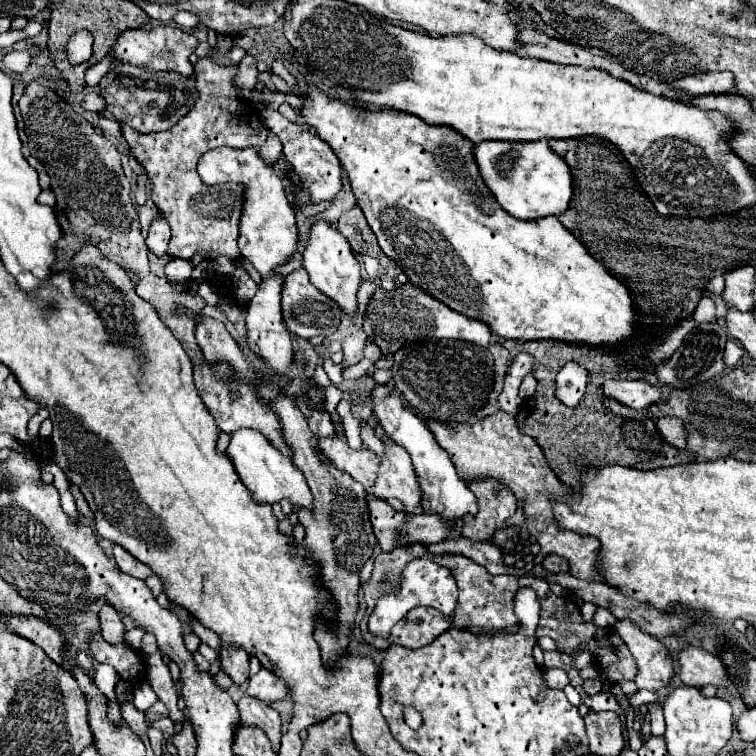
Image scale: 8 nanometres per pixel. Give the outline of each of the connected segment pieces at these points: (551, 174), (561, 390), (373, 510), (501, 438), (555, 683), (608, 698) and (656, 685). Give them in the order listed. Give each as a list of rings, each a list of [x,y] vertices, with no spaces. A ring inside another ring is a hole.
[[[546,140],[530,144],[480,142],[474,146],[474,158],[482,180],[508,214],[520,220],[536,220],[566,212],[572,198],[570,168],[548,148]]]
[[[570,362],[556,376],[556,392],[554,392],[554,396],[564,406],[572,408],[582,400],[584,390],[586,390],[586,380],[588,380],[586,368],[582,368],[576,362]]]
[[[366,496],[368,502],[368,510],[370,510],[370,522],[374,528],[374,536],[376,542],[380,544],[382,552],[390,552],[394,550],[396,544],[396,528],[404,524],[406,514],[404,512],[394,512],[394,508],[376,496]]]
[[[494,412],[476,424],[444,424],[436,420],[426,420],[426,426],[434,434],[436,442],[450,454],[458,476],[464,482],[496,478],[518,498],[522,512],[526,516],[528,532],[538,540],[542,554],[558,554],[570,562],[570,574],[582,580],[596,580],[596,560],[600,542],[590,536],[580,536],[570,530],[560,530],[552,514],[552,502],[548,496],[568,496],[570,488],[554,476],[552,468],[546,464],[542,448],[530,436],[522,434],[516,424],[516,416],[508,412]]]
[[[544,668],[544,682],[551,689],[564,689],[569,684],[568,675],[560,668]]]
[[[600,692],[600,694],[594,694],[594,696],[586,696],[586,698],[584,698],[584,704],[586,704],[588,710],[594,710],[594,712],[598,712],[598,710],[612,710],[612,712],[616,712],[620,718],[624,718],[622,708],[620,708],[620,704],[616,702],[616,698],[614,698],[612,692]]]
[[[618,620],[614,630],[628,644],[638,664],[638,676],[634,678],[638,688],[658,692],[672,682],[674,668],[666,646],[654,636],[642,632],[632,620]]]

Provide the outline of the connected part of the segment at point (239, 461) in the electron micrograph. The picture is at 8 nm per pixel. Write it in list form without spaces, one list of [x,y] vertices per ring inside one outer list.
[[[248,428],[234,432],[226,452],[232,458],[240,480],[244,482],[244,486],[248,488],[248,492],[256,504],[272,506],[276,502],[288,500],[290,504],[294,504],[298,508],[312,510],[312,494],[310,494],[304,474],[290,462],[290,458],[282,456],[282,452],[278,452],[278,448],[274,448],[260,432],[254,432]]]

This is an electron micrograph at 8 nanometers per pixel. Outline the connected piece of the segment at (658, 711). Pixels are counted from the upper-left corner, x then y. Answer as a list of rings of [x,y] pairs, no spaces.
[[[652,704],[648,706],[648,718],[650,718],[650,726],[652,726],[652,734],[664,734],[664,716],[662,716],[662,706],[660,704]]]

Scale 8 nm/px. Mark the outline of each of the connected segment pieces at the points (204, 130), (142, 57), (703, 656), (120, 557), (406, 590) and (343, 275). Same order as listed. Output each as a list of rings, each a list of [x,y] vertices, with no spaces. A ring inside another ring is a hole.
[[[212,58],[198,60],[198,64],[196,64],[196,88],[198,88],[200,98],[198,98],[194,110],[182,122],[178,122],[176,126],[172,126],[166,132],[154,132],[154,134],[140,134],[140,132],[134,132],[132,128],[122,126],[122,134],[124,134],[132,154],[144,166],[144,170],[152,182],[150,198],[156,204],[160,216],[170,224],[172,240],[170,240],[168,254],[172,258],[192,258],[196,252],[202,254],[204,258],[210,258],[210,260],[216,260],[218,256],[226,256],[230,260],[240,258],[240,250],[238,250],[236,240],[238,240],[238,220],[240,220],[240,210],[242,210],[242,186],[238,186],[238,184],[222,184],[222,186],[202,184],[202,180],[196,172],[196,162],[206,150],[218,148],[218,146],[230,146],[230,148],[258,146],[260,156],[272,164],[278,160],[278,156],[282,152],[280,138],[276,134],[272,134],[258,120],[256,108],[250,102],[240,102],[234,98],[236,72],[238,72],[238,66],[218,66],[212,62]]]
[[[158,26],[150,30],[136,28],[136,30],[126,30],[118,36],[116,44],[110,50],[110,56],[122,64],[134,64],[148,70],[164,70],[164,72],[178,72],[182,76],[192,76],[194,66],[190,64],[188,58],[196,50],[196,46],[198,40],[192,34],[182,32],[180,28],[174,26]]]
[[[694,646],[680,652],[680,680],[686,686],[694,688],[702,688],[708,684],[716,686],[718,690],[728,688],[728,672],[720,658]]]
[[[114,544],[114,560],[116,560],[116,566],[124,572],[124,574],[130,574],[134,578],[140,578],[140,580],[146,580],[152,570],[148,566],[144,566],[140,560],[136,560],[132,554],[128,554],[122,546]]]
[[[414,558],[404,566],[398,590],[394,594],[378,598],[378,602],[370,614],[368,626],[370,626],[372,634],[386,638],[390,634],[390,628],[403,619],[412,608],[417,606],[433,607],[446,616],[452,616],[454,608],[456,608],[456,600],[458,600],[458,586],[456,586],[452,572],[448,568],[436,564],[430,558]]]
[[[318,220],[310,228],[308,244],[302,252],[302,266],[310,276],[310,282],[326,296],[330,296],[346,314],[356,312],[356,292],[360,284],[360,264],[350,250],[348,240],[328,222]]]

